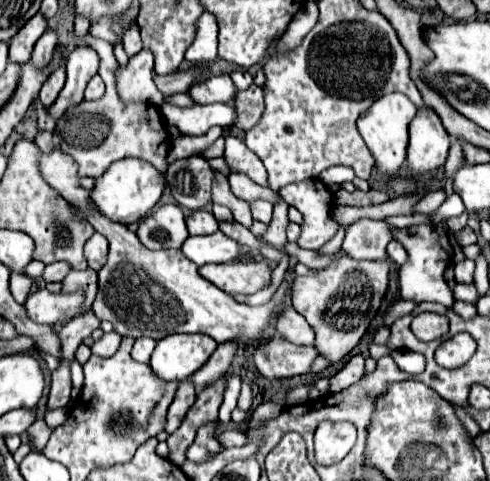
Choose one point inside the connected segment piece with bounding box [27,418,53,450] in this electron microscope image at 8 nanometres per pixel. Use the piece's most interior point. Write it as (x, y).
(39, 430)

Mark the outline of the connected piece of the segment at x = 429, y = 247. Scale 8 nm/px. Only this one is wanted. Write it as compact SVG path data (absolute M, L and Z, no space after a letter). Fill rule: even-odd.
M419 226L419 228L415 228L415 234L411 234L411 230L403 228L403 230L395 232L395 240L399 240L409 254L409 260L399 270L401 298L413 300L415 304L437 302L437 304L443 304L443 306L451 308L455 298L453 298L445 278L443 278L443 272L449 264L449 254L439 246L439 236L437 236L435 228L433 226Z

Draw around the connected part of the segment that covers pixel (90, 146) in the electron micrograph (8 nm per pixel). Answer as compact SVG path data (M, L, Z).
M89 34L83 38L85 44L89 44L97 54L99 54L99 76L103 78L105 86L107 86L107 92L103 98L99 100L83 100L81 104L73 106L69 112L65 112L59 120L57 120L57 136L61 138L59 140L59 148L63 154L69 154L77 166L79 166L79 176L91 176L91 178L99 178L115 160L123 160L123 158L141 158L149 164L153 164L159 172L165 174L167 170L167 164L165 164L165 156L169 152L169 136L167 136L167 128L161 120L161 112L157 106L153 104L125 104L119 100L117 96L117 88L115 88L115 68L119 66L115 56L113 56L113 46L105 40L97 40L97 38L91 38Z

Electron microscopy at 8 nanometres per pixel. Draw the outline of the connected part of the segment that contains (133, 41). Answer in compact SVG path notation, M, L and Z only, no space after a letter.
M131 20L129 26L127 26L125 32L123 32L123 46L125 46L125 52L127 52L129 56L137 54L137 52L143 48L143 46L141 46L141 38L139 38L139 26L137 26L135 20Z

